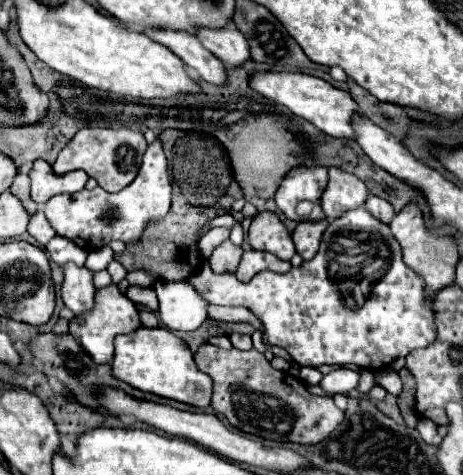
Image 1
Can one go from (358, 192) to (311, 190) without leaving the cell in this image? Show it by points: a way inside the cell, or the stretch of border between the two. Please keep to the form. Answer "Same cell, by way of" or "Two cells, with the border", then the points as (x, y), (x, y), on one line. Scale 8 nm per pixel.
Two cells, with the border (326, 220), (320, 200), (322, 197), (322, 192), (325, 190), (326, 187), (326, 180), (328, 180), (328, 168)

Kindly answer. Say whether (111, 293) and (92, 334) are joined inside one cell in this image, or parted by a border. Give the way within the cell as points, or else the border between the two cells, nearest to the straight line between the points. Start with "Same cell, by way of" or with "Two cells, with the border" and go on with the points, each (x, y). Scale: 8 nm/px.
Same cell, by way of (106, 316)

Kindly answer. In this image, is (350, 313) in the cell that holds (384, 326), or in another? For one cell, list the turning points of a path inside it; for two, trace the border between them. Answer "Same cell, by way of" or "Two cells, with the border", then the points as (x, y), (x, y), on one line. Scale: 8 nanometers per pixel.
Same cell, by way of (384, 318), (372, 318)

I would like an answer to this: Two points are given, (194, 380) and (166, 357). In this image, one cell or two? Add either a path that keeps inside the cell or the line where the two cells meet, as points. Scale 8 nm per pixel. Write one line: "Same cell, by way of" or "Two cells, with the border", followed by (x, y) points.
Same cell, by way of (180, 371)

